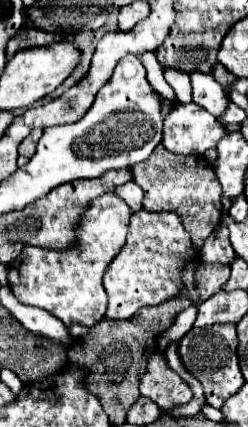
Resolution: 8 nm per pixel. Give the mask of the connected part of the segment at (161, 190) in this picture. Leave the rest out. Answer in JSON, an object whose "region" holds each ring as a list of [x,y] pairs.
{"region":[[[160,142],[144,162],[132,166],[132,180],[144,190],[144,210],[170,210],[178,214],[190,232],[196,250],[202,248],[204,240],[220,224],[222,214],[218,204],[222,188],[218,186],[218,178],[214,178],[214,168],[206,162],[204,156],[180,156],[168,152]]]}

